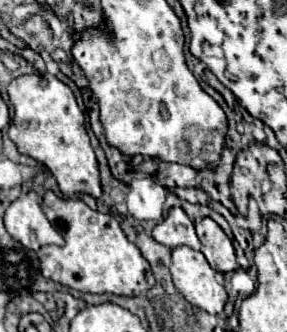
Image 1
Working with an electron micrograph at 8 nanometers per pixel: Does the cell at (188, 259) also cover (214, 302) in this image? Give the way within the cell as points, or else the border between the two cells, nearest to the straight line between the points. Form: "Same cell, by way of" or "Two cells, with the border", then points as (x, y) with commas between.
Same cell, by way of (212, 302)

